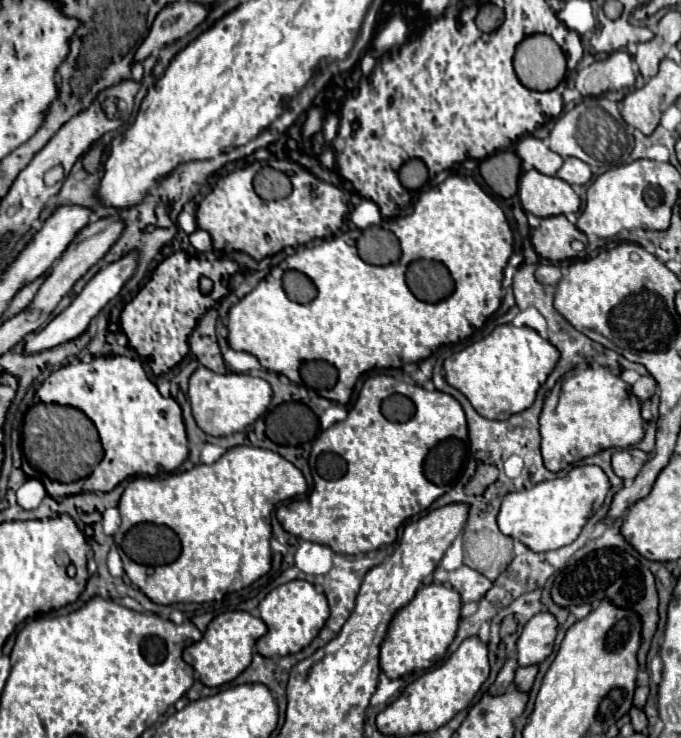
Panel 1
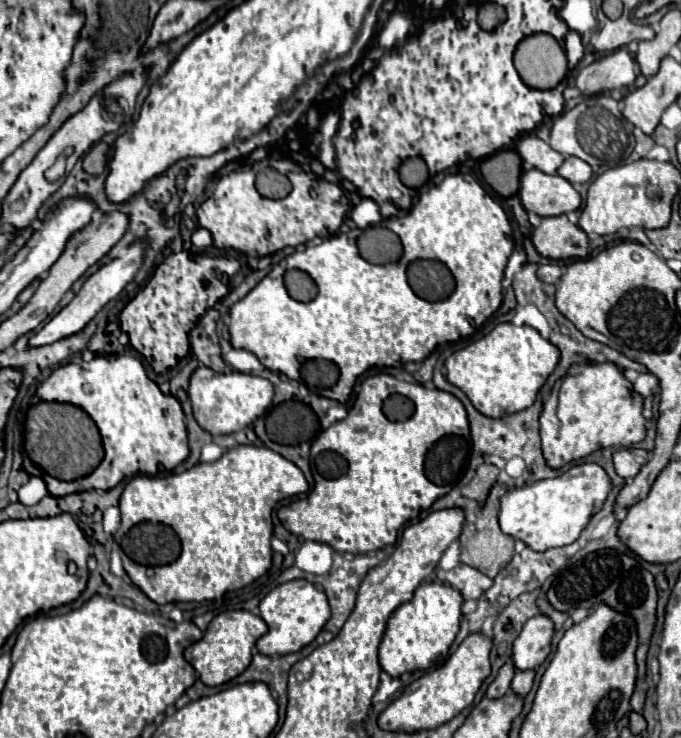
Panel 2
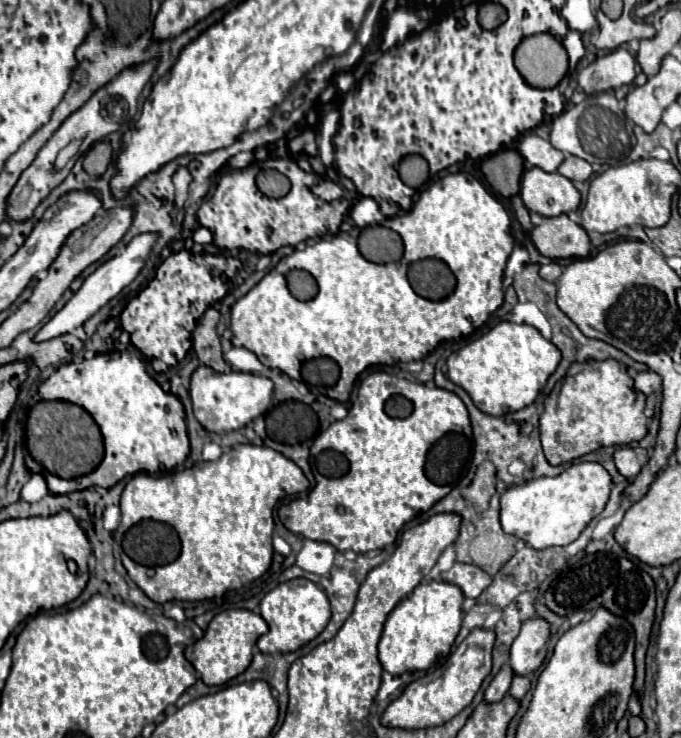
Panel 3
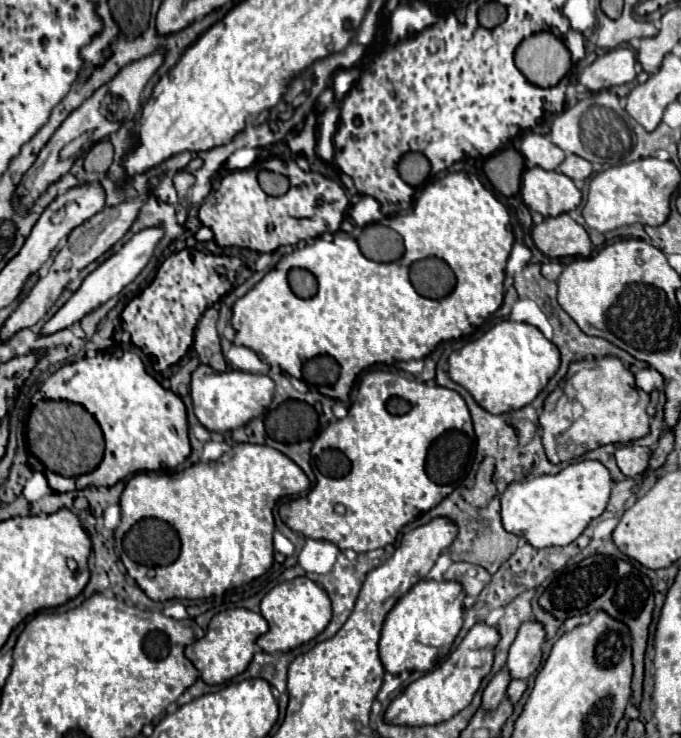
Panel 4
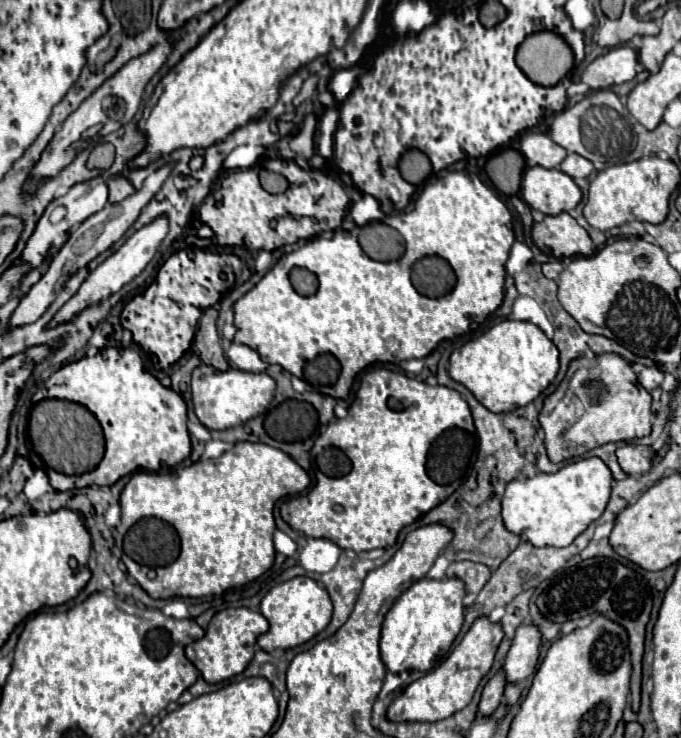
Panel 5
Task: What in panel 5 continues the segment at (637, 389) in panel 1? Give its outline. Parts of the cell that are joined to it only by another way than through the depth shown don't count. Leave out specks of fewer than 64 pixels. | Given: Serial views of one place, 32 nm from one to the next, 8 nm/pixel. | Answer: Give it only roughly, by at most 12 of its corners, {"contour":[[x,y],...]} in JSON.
{"contour":[[644,366],[638,374],[648,390],[662,384],[664,372],[658,366]]}

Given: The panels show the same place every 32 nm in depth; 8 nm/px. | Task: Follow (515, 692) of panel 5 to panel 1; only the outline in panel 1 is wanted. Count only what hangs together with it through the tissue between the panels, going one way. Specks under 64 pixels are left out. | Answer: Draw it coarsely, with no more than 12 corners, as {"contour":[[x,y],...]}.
{"contour":[[538,666],[516,670],[514,688],[528,692],[538,674]]}

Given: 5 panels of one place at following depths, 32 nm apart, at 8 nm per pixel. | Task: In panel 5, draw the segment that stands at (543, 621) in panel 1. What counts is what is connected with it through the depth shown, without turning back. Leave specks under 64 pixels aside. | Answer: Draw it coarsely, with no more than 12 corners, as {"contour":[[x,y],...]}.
{"contour":[[520,626],[504,660],[508,684],[534,674],[540,632]]}

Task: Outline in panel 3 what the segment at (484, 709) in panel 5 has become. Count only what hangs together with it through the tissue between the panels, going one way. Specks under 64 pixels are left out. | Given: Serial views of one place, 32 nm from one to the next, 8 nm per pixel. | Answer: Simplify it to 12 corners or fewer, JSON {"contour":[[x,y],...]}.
{"contour":[[508,664],[486,688],[484,702],[500,702],[506,696],[512,672]]}

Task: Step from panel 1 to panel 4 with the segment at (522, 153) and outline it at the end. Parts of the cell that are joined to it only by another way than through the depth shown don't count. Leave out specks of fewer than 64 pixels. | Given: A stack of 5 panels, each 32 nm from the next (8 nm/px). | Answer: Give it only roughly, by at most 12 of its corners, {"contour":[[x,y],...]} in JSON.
{"contour":[[528,132],[520,152],[530,166],[556,170],[566,158],[548,136]]}

